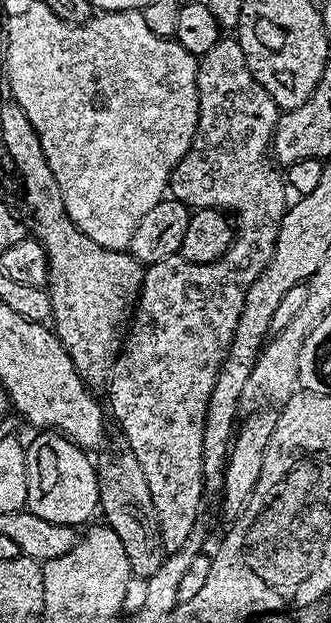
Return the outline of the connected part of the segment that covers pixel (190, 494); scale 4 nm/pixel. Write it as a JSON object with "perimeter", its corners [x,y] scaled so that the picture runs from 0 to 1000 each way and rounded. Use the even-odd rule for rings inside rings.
{"perimeter":[[[671,58],[650,75],[598,96],[595,164],[595,209],[577,236],[553,255],[541,255],[511,284],[508,308],[520,321],[556,323],[595,335],[707,335],[728,342],[716,355],[710,348],[704,390],[662,417],[622,425],[592,425],[538,409],[441,430],[426,475],[414,478],[378,551],[323,613],[338,674],[344,669],[366,681],[363,693],[387,705],[396,724],[408,724],[420,750],[432,750],[444,782],[456,782],[474,836],[486,843],[486,872],[511,884],[556,878],[577,852],[601,841],[595,822],[607,817],[613,793],[613,685],[637,621],[650,621],[668,579],[710,538],[734,499],[734,480],[746,480],[758,454],[770,454],[804,425],[819,422],[843,384],[843,364],[855,358],[855,278],[816,250],[843,177],[819,152],[779,133],[770,120],[758,120],[734,75],[701,58]]]}

